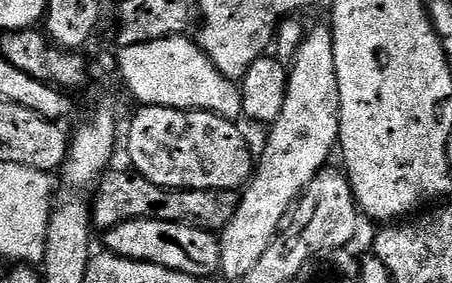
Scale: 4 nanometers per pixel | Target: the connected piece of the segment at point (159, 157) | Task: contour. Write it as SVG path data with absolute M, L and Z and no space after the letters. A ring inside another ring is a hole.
M147 105L138 108L138 110L138 113L133 117L133 122L129 125L129 161L133 164L130 166L135 172L147 179L151 179L151 183L168 189L187 189L190 191L196 191L196 189L213 189L212 191L240 190L253 176L255 153L254 150L253 153L249 150L249 141L241 134L240 124L237 121L229 121L227 118L220 117L214 113L206 113L203 109L168 109L158 105Z

